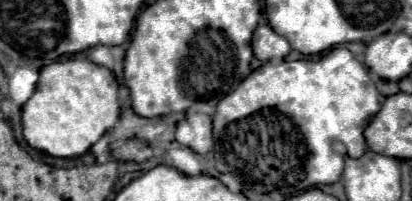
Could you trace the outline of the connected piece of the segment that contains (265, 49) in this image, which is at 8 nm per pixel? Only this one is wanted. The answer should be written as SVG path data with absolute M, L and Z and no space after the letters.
M261 24L253 32L253 54L261 62L267 62L271 58L285 58L289 54L289 50L291 50L289 42L283 36L279 36L277 32L273 32L273 28L269 24Z

